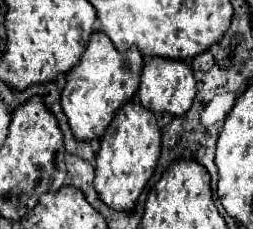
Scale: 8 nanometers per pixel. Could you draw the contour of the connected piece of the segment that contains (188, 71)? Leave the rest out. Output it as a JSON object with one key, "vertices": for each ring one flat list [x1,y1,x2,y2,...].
{"vertices":[[153,57,145,63,143,73,141,73,141,87,139,87,139,101,143,107,149,111,159,111,159,113,171,113,175,117,185,115,193,99,197,95,197,81,193,77,193,69,185,65,183,61,173,61,173,59,159,59]]}

